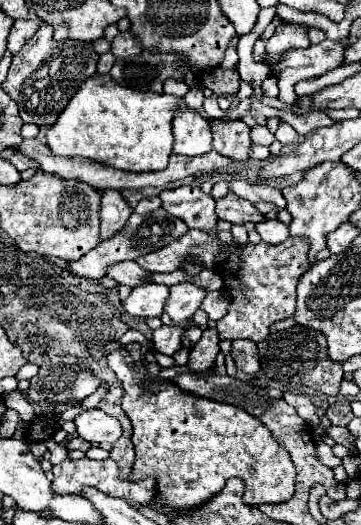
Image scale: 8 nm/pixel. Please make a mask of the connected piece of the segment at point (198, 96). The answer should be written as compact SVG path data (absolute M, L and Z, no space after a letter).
M192 86L184 96L183 100L190 108L196 109L203 118L207 118L207 114L203 111L203 101L205 97L200 86Z

